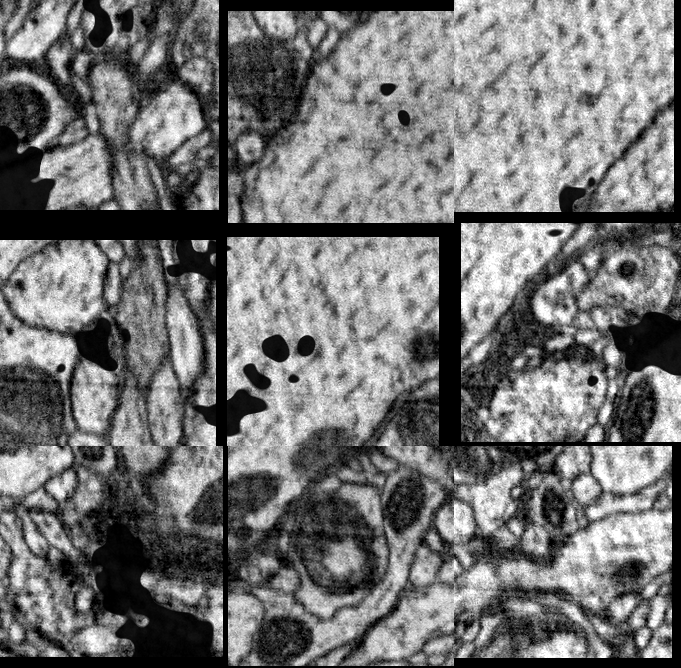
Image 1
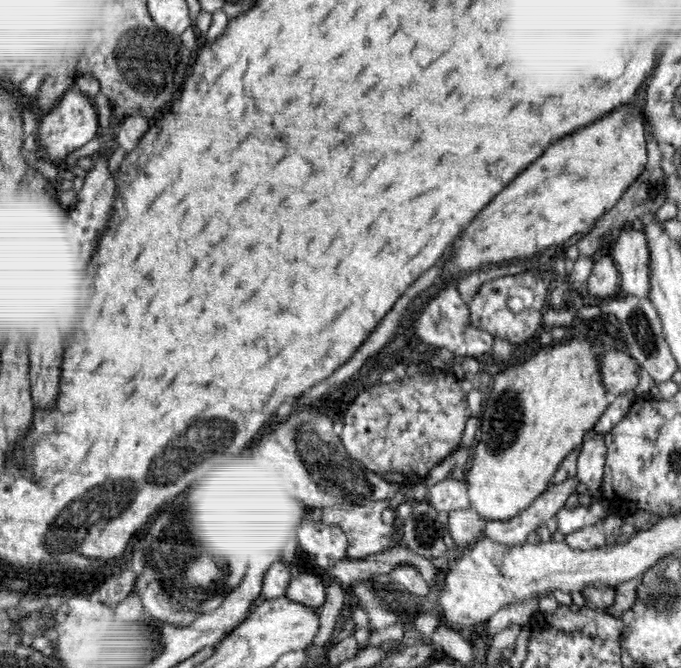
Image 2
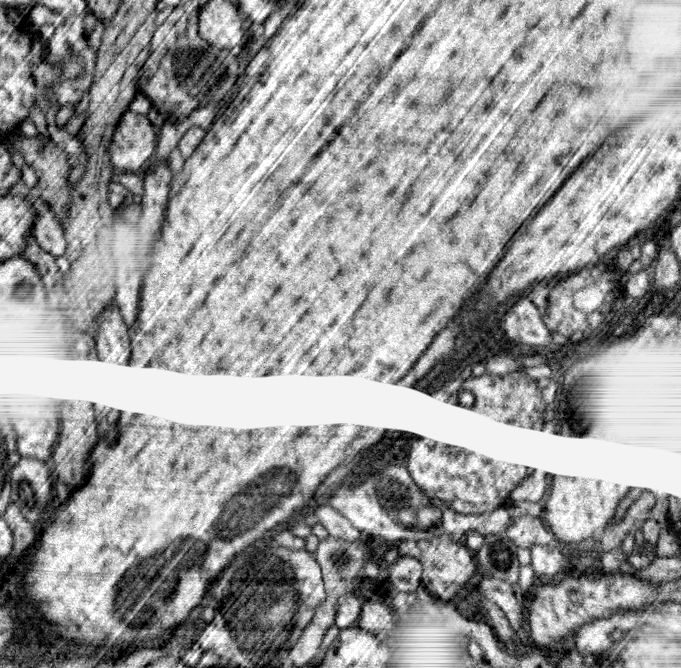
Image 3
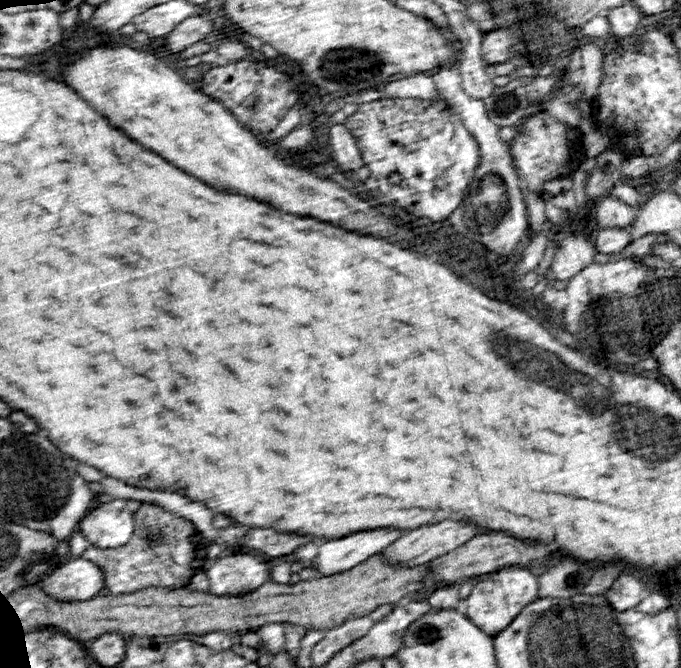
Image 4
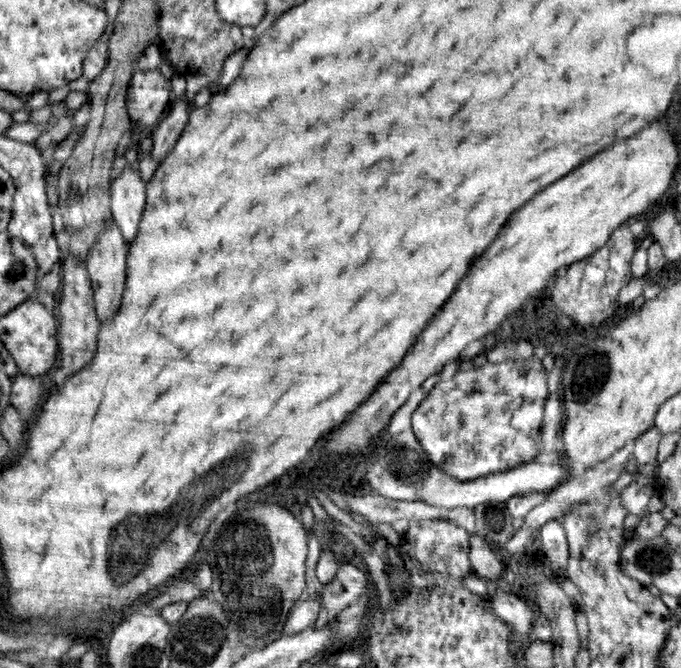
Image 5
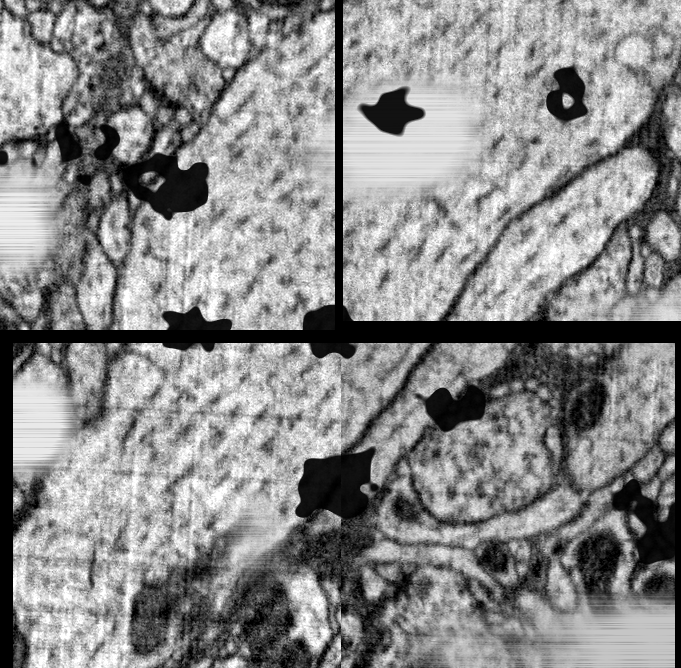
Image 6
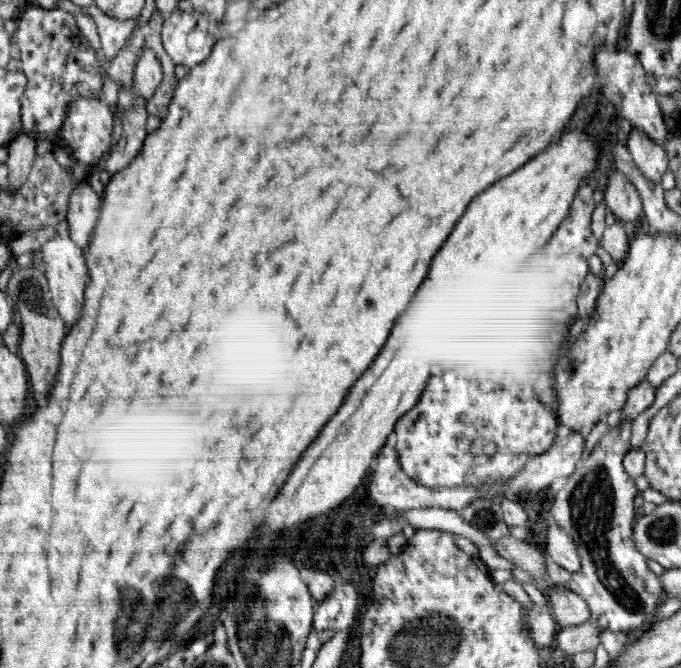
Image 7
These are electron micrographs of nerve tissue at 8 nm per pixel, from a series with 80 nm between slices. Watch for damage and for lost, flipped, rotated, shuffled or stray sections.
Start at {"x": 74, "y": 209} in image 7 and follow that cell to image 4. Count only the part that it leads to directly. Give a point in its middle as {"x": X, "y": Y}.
{"x": 338, "y": 554}

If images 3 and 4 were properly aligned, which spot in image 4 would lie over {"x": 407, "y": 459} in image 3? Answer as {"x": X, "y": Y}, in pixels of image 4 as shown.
{"x": 435, "y": 222}

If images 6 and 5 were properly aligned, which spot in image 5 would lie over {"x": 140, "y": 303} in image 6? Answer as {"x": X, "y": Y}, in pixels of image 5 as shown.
{"x": 150, "y": 262}

